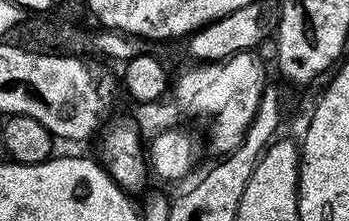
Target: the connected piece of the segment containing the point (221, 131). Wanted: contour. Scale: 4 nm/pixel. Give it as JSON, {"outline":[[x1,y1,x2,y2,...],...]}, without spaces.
{"outline":[[239,51,231,59,196,65,193,68,193,71,186,72,177,83,175,80,176,103,188,115,212,115,212,147,216,151,224,151,220,153,231,153,254,121,254,113,258,113,258,103,262,101,262,93,266,86,264,63,252,51]]}

